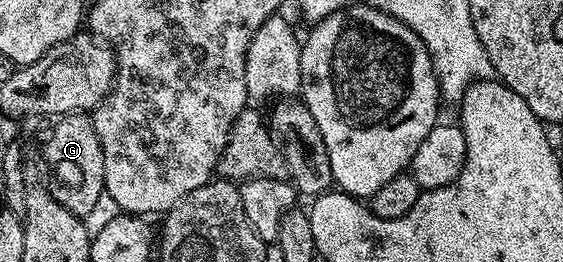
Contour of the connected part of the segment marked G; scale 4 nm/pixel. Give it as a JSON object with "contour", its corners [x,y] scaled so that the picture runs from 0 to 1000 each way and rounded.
{"contour":[[[121,435],[87,473],[92,477],[71,519],[71,580],[78,592],[76,622],[89,656],[92,637],[99,668],[92,752],[133,824],[153,832],[176,779],[178,748],[181,763],[187,744],[181,542],[174,542],[174,511],[155,439]]]}

